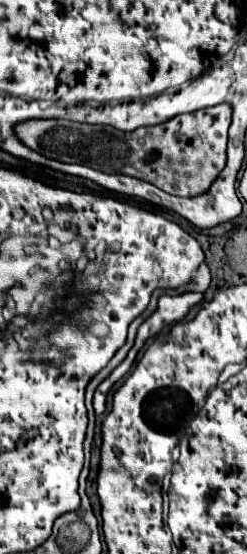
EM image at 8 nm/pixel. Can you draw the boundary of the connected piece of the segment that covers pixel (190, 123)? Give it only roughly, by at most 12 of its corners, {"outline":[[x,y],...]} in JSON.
{"outline":[[230,107],[132,133],[20,123],[30,149],[170,195],[204,195],[226,165]]}

